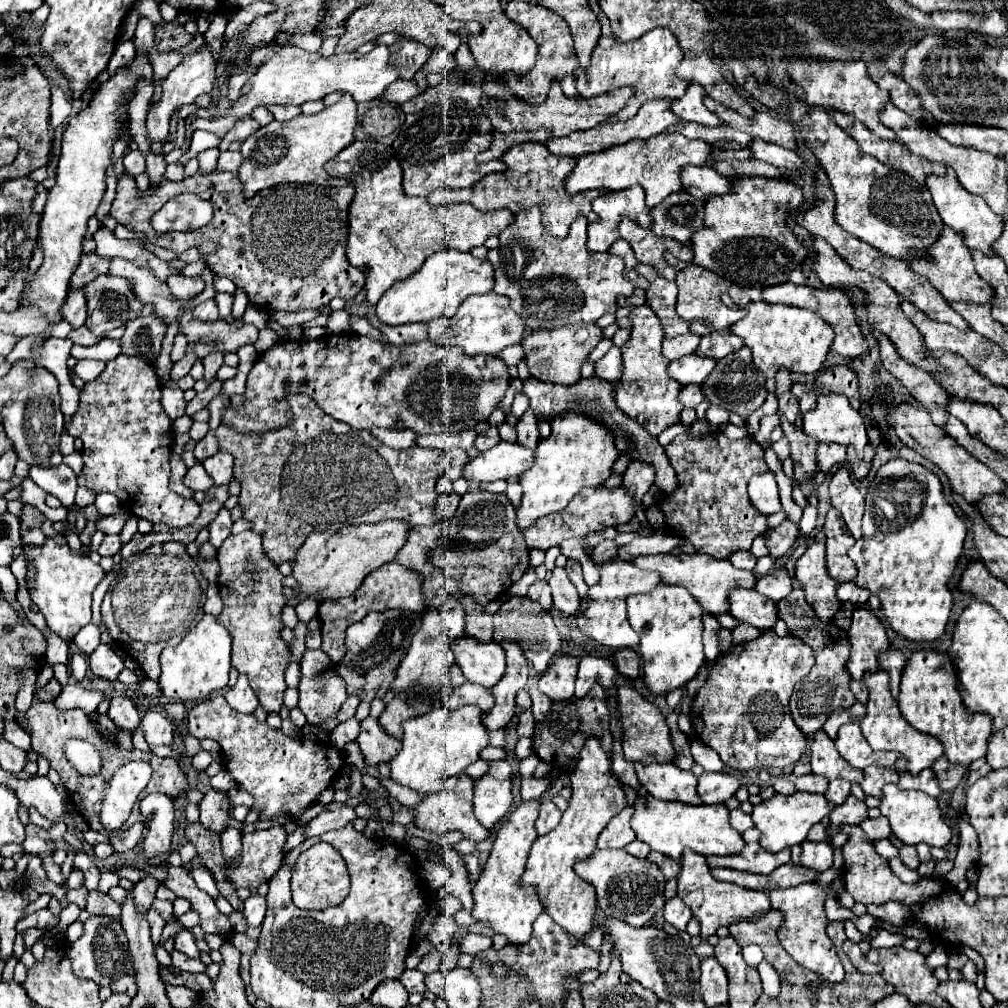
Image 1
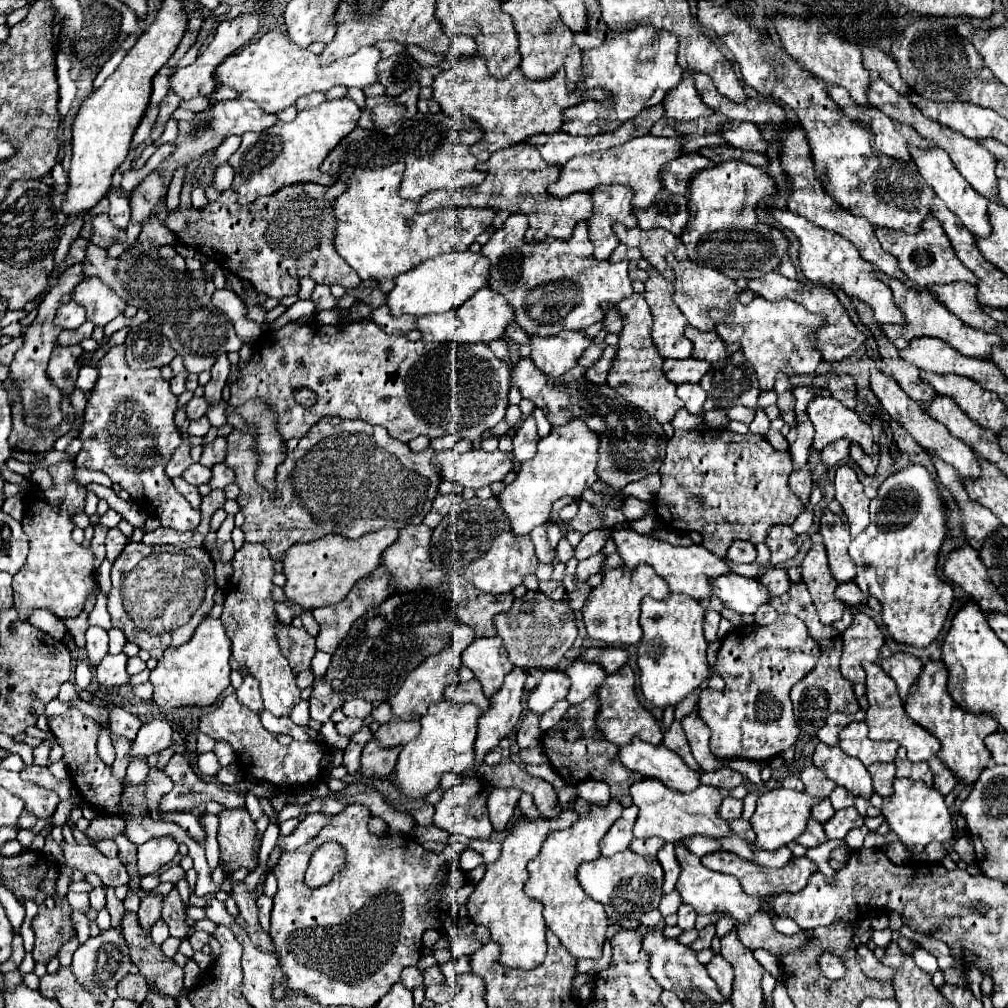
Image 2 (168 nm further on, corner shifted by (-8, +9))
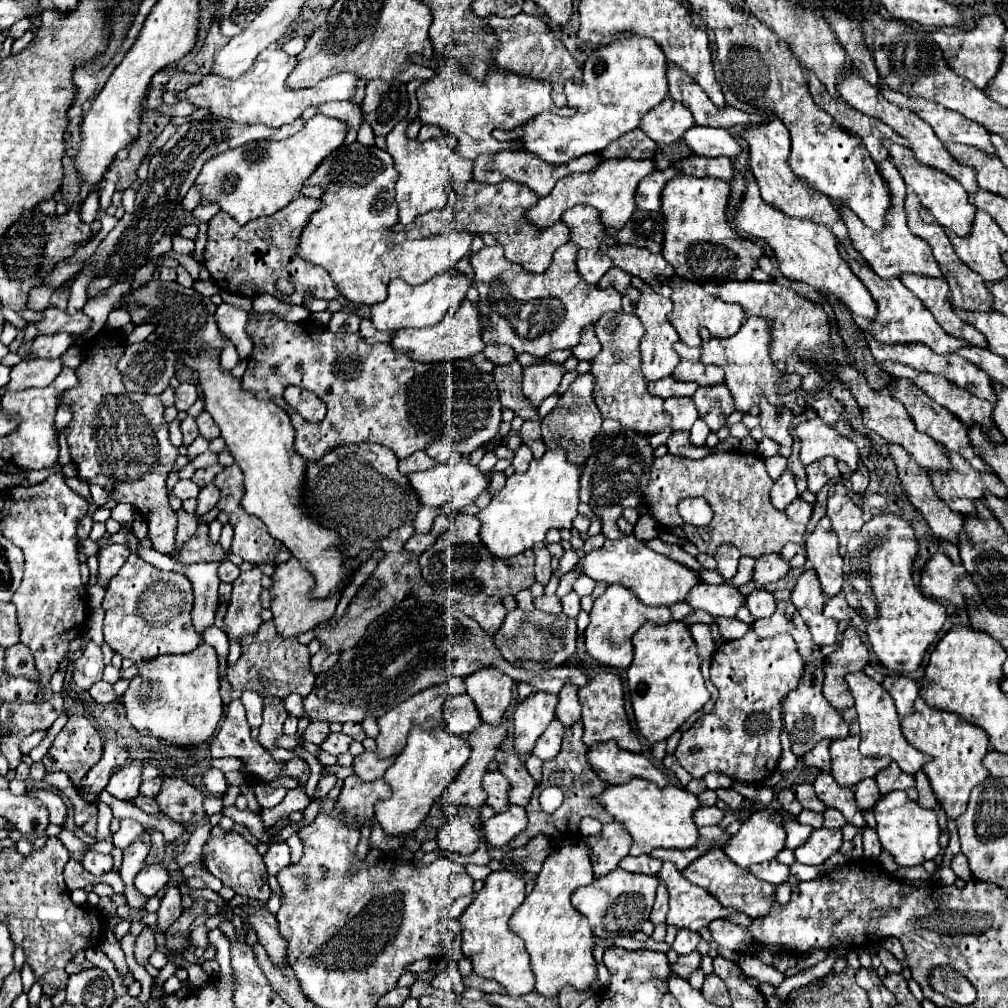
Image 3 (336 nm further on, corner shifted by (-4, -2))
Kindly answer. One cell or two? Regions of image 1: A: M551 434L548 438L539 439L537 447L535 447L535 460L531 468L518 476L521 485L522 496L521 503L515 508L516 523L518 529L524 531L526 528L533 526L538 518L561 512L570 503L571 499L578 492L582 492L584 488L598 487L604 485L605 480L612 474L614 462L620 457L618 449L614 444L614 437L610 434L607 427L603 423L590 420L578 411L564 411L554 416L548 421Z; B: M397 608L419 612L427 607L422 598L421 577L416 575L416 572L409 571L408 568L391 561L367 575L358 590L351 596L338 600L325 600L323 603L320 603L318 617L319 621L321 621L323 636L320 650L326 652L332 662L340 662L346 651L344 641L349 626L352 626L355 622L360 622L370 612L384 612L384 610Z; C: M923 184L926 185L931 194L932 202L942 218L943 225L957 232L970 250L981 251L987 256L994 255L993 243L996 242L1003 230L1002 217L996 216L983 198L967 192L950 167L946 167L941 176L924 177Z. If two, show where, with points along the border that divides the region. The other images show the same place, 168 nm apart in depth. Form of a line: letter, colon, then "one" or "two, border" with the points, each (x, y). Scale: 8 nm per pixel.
A: one
B: one
C: one

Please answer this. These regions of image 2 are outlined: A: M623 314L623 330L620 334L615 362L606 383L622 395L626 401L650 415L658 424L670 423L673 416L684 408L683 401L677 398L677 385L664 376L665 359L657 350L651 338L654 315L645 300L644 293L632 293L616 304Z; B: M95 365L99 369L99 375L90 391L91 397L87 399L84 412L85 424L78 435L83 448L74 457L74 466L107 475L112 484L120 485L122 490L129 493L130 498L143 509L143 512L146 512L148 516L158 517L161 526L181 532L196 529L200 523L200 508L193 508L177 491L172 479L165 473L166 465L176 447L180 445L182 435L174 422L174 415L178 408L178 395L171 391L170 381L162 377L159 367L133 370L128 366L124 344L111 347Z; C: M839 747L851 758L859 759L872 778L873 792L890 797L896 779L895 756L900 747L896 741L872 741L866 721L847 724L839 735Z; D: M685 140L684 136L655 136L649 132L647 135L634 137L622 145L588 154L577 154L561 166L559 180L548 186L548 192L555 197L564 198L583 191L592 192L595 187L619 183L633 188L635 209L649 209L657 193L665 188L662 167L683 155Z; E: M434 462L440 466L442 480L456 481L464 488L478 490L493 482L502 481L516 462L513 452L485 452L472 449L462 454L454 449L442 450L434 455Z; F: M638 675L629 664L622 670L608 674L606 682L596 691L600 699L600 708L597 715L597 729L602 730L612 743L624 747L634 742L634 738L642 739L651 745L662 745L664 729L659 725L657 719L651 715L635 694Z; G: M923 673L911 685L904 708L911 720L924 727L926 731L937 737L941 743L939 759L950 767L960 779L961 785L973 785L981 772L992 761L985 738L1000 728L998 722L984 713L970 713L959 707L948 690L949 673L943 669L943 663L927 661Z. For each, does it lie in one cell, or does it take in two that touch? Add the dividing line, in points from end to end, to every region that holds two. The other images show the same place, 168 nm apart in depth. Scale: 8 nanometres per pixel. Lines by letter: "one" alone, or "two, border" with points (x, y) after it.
A: one
B: one
C: two, border (893, 762), (875, 762), (866, 767)
D: one
E: one
F: one
G: one

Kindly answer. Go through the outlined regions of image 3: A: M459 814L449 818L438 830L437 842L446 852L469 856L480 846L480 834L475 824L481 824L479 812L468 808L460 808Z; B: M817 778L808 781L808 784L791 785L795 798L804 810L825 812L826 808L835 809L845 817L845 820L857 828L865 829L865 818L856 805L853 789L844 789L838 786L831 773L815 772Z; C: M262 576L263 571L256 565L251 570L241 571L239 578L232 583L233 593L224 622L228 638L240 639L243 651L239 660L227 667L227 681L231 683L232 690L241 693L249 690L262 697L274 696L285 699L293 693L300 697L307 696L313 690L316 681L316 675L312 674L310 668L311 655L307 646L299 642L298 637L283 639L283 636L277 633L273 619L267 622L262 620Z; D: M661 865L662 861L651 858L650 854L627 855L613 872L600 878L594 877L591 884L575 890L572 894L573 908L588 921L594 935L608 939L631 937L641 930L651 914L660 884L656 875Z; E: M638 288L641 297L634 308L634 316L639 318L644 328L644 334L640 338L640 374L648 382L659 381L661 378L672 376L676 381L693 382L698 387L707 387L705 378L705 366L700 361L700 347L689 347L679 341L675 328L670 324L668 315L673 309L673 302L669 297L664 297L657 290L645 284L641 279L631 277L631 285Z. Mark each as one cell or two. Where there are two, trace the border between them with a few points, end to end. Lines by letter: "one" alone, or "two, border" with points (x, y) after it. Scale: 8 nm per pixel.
A: one
B: two, border (812, 782), (816, 797), (826, 807)
C: two, border (264, 621), (253, 633), (246, 635), (241, 640)
D: two, border (618, 867), (627, 872), (640, 872), (655, 876)
E: two, border (678, 341), (672, 346), (679, 360), (671, 371), (671, 375)

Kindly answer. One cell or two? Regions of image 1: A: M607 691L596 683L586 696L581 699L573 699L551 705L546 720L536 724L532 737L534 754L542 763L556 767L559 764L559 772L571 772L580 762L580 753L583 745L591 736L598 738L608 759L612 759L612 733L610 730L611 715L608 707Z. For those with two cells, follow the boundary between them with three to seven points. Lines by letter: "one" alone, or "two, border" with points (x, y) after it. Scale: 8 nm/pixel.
A: one

